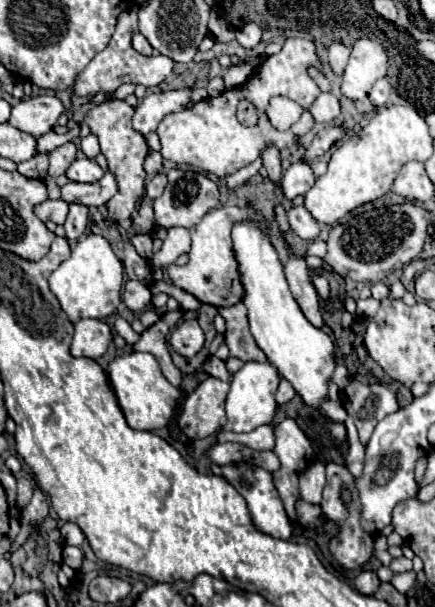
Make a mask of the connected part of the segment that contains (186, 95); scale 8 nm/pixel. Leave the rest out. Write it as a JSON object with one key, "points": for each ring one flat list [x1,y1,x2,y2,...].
{"points":[[180,88,180,90,166,90,166,92,152,92,146,94,140,104,136,106,136,114,132,118,134,130,140,134,154,132,164,116,172,112,180,112,186,108,192,108,192,88]]}

